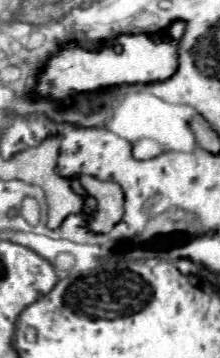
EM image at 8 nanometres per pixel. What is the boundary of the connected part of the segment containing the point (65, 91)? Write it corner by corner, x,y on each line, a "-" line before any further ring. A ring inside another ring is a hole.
175,22
171,26
171,40
153,40
145,34
117,36
111,42
105,42
101,50
83,50
75,42
63,46
55,56
51,56
45,68
39,72
37,80
37,96
49,96
53,100
61,100
61,104
69,104
71,96
79,92
93,92
115,84
147,84
155,80
167,80
177,70
177,42
183,34
183,22
-
115,44
121,52
115,50

